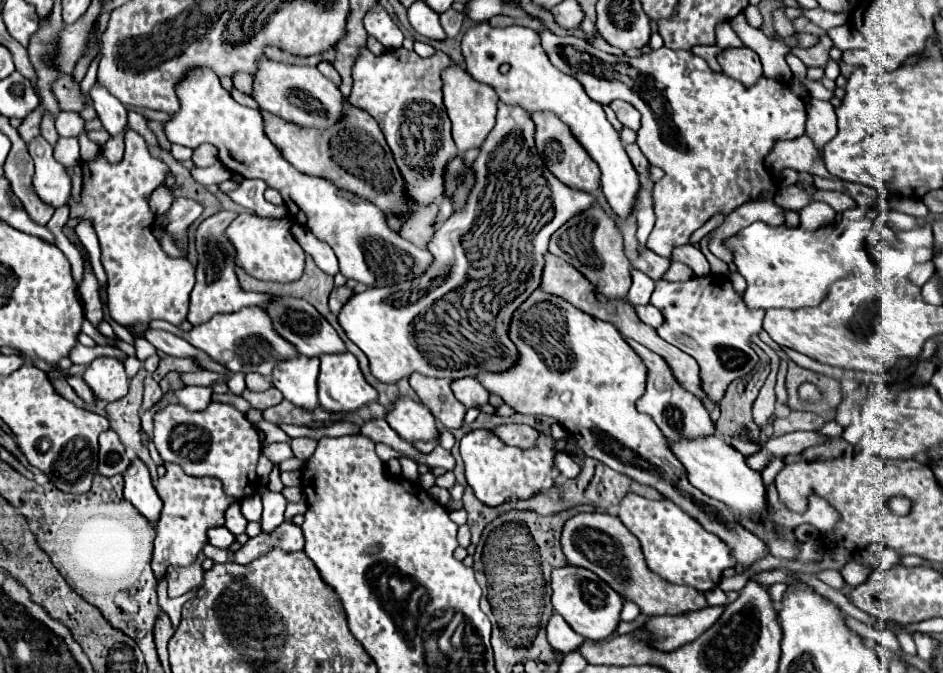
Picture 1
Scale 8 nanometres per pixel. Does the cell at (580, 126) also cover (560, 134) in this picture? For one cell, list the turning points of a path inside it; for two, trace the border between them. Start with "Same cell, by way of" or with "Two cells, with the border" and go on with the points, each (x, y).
Two cells, with the border (531, 114), (535, 112), (553, 113), (570, 128), (572, 135), (578, 140), (578, 143), (586, 149), (588, 155), (598, 164), (601, 171), (601, 189)

